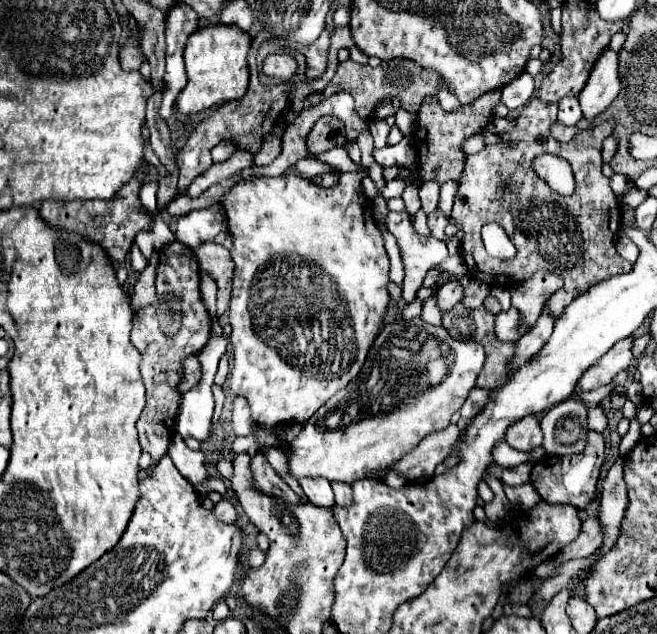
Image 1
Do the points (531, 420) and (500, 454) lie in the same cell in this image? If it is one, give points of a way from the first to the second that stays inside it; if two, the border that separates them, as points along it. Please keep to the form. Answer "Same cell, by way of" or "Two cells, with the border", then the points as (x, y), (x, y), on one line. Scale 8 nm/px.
Two cells, with the border (504, 439), (511, 447), (513, 447), (513, 449), (522, 452), (531, 452), (532, 450), (534, 450), (534, 448), (542, 446)

